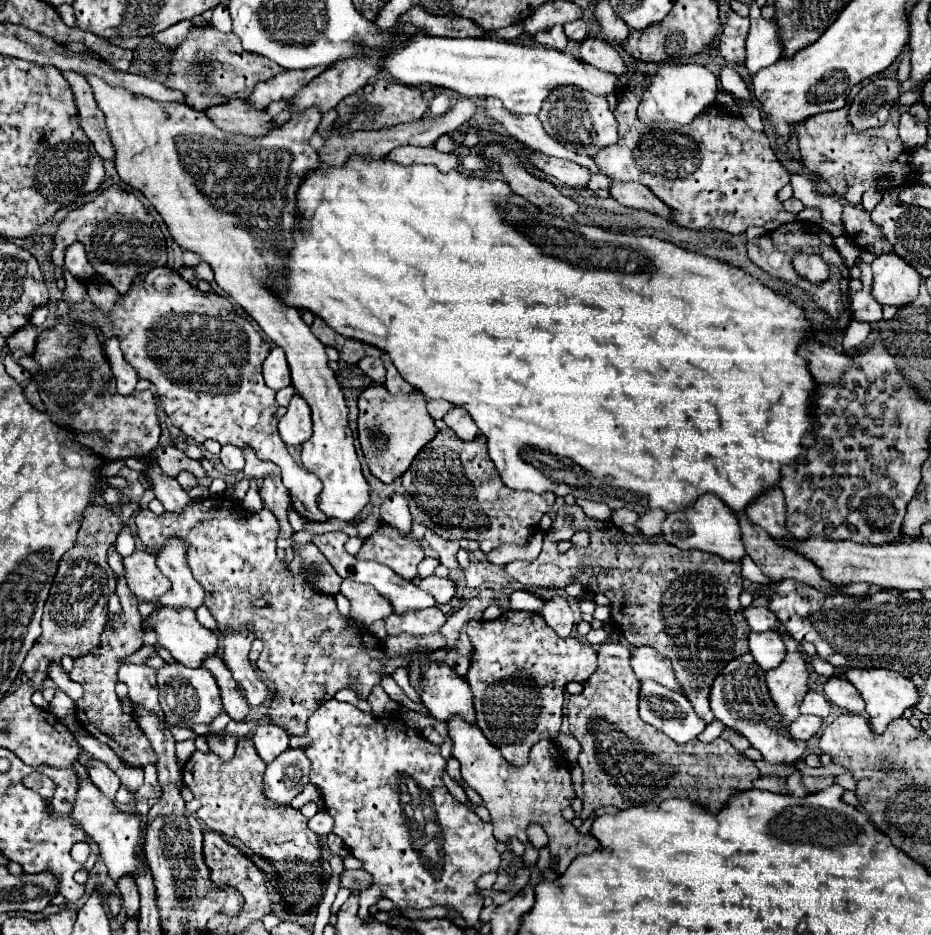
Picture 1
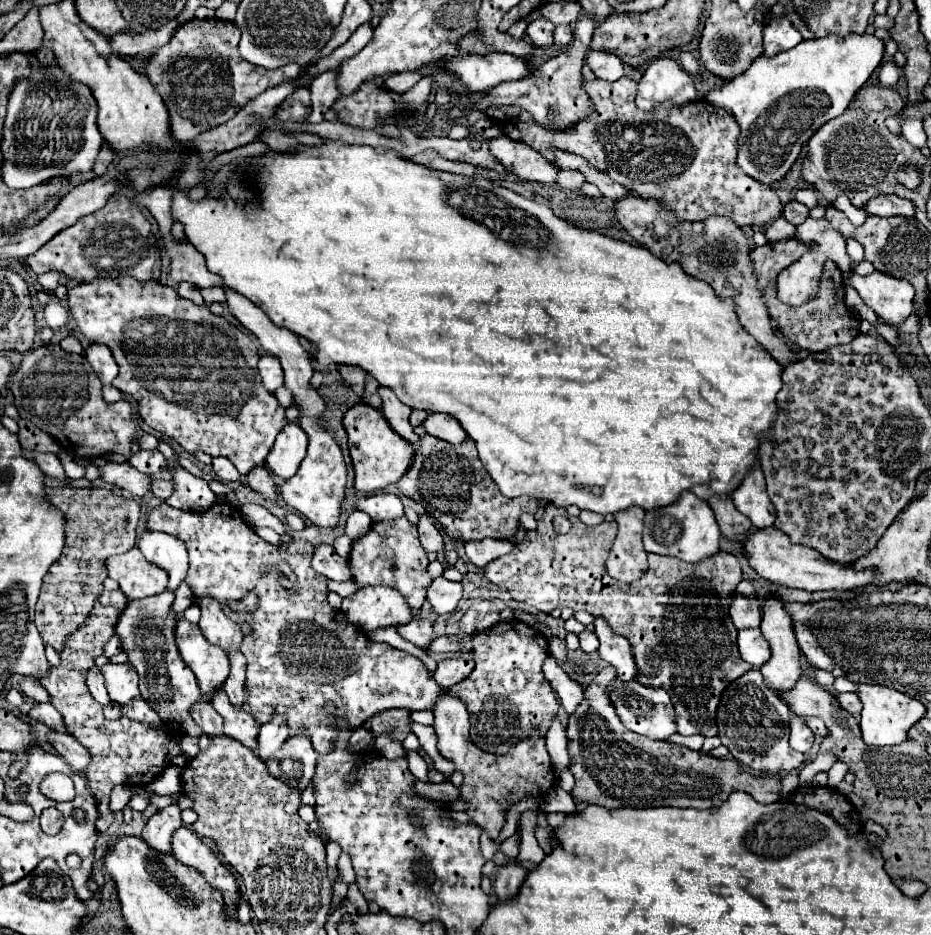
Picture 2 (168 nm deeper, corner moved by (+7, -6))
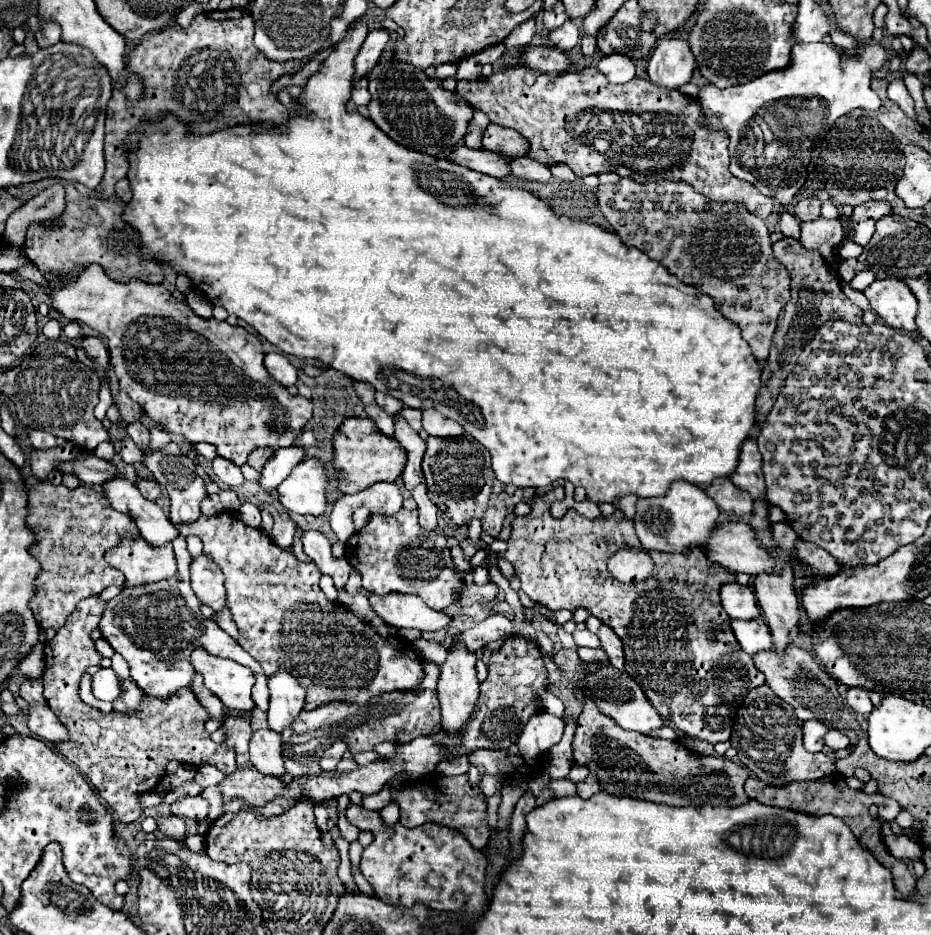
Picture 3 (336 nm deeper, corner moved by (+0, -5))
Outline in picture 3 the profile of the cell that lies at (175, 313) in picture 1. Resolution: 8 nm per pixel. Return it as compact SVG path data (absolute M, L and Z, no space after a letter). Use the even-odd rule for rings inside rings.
M100 264L74 268L58 280L58 286L52 286L46 280L46 288L50 288L50 306L70 322L82 322L104 336L120 388L164 430L180 434L192 444L214 444L218 456L242 466L254 448L278 450L292 446L300 430L312 418L312 402L300 394L292 396L266 372L262 364L262 344L254 334L230 326L228 322L196 316L188 304L174 300L162 284L144 284L140 280L120 284L110 280Z

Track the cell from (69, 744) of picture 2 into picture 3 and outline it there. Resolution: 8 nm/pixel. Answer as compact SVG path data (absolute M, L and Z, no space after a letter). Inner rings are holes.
M30 704L28 708L28 728L34 736L48 742L62 742L68 738L68 730L60 724L56 714L48 704Z

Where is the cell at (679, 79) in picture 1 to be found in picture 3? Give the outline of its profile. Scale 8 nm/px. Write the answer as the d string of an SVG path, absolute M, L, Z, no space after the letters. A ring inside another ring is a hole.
M660 38L652 50L648 62L648 80L666 88L680 88L692 78L694 56L690 52L688 40L682 38Z

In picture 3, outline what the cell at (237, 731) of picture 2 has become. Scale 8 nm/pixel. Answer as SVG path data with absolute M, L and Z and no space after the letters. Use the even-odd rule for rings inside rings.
M258 730L250 738L250 762L254 768L266 776L282 778L286 776L286 768L280 754L280 734L272 730Z

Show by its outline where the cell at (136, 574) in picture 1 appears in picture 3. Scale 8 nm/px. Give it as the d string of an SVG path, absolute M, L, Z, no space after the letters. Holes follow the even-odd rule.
M124 538L120 546L106 552L106 562L124 574L126 586L160 582L176 574L172 544L152 548L144 538Z

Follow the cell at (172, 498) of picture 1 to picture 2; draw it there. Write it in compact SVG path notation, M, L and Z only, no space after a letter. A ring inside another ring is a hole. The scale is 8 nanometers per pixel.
M109 463L105 469L101 469L101 479L129 491L135 497L149 495L153 483L151 475L145 475L131 465L119 465L119 463Z

